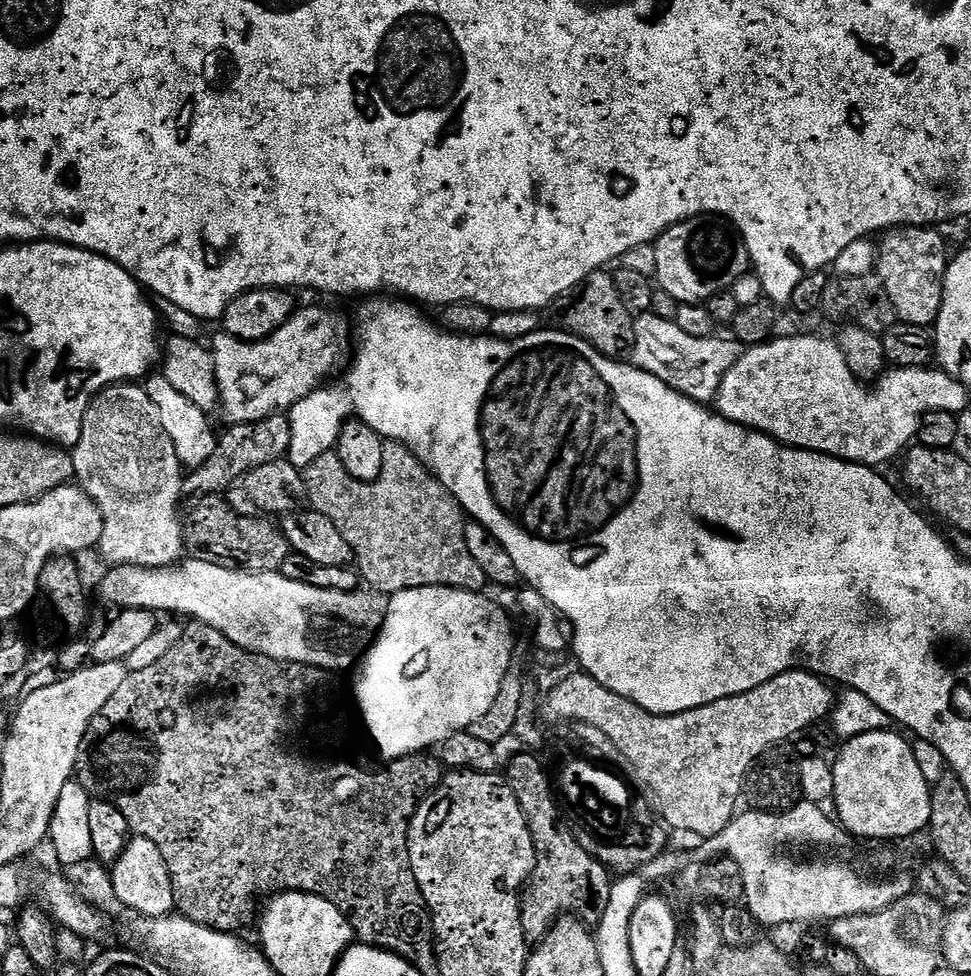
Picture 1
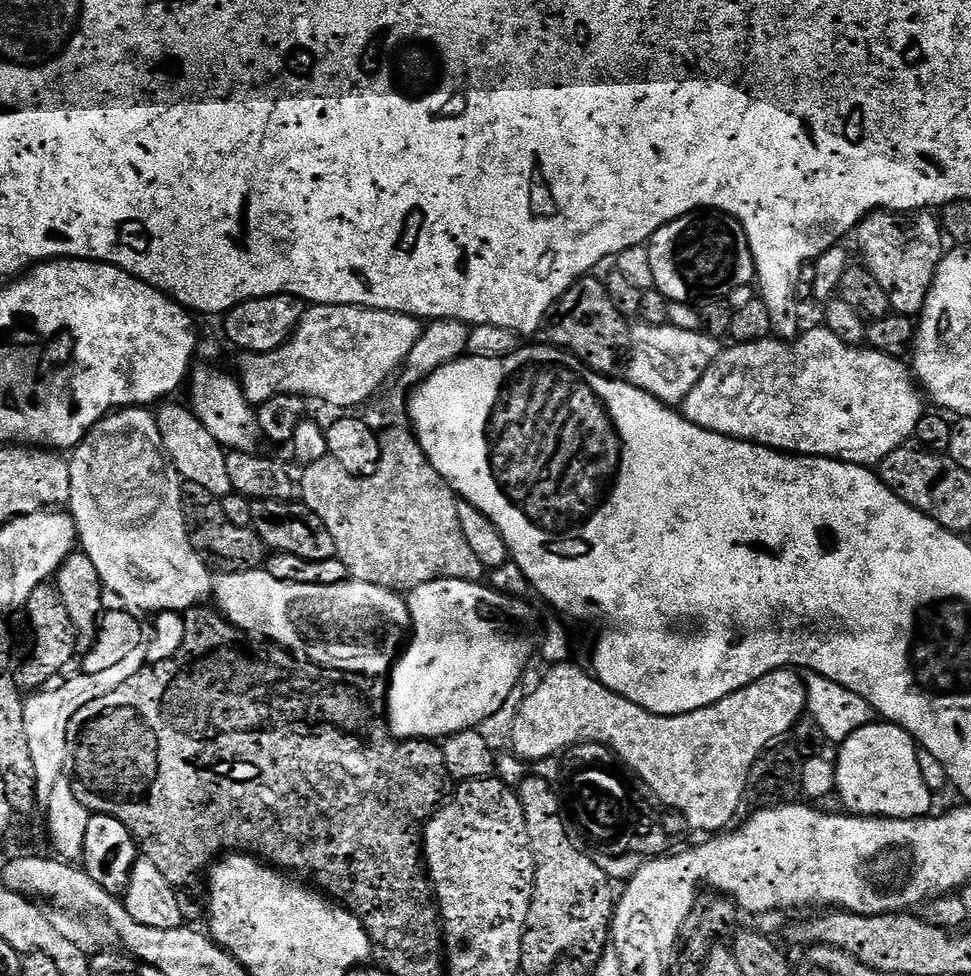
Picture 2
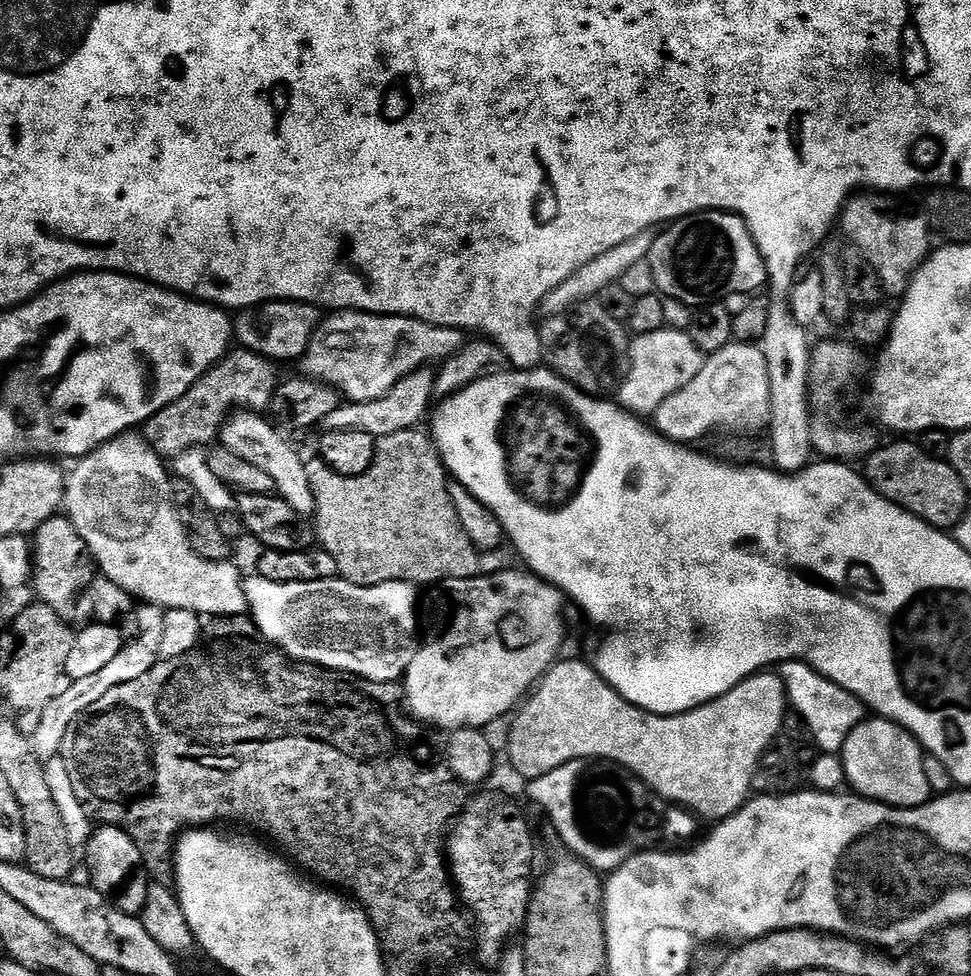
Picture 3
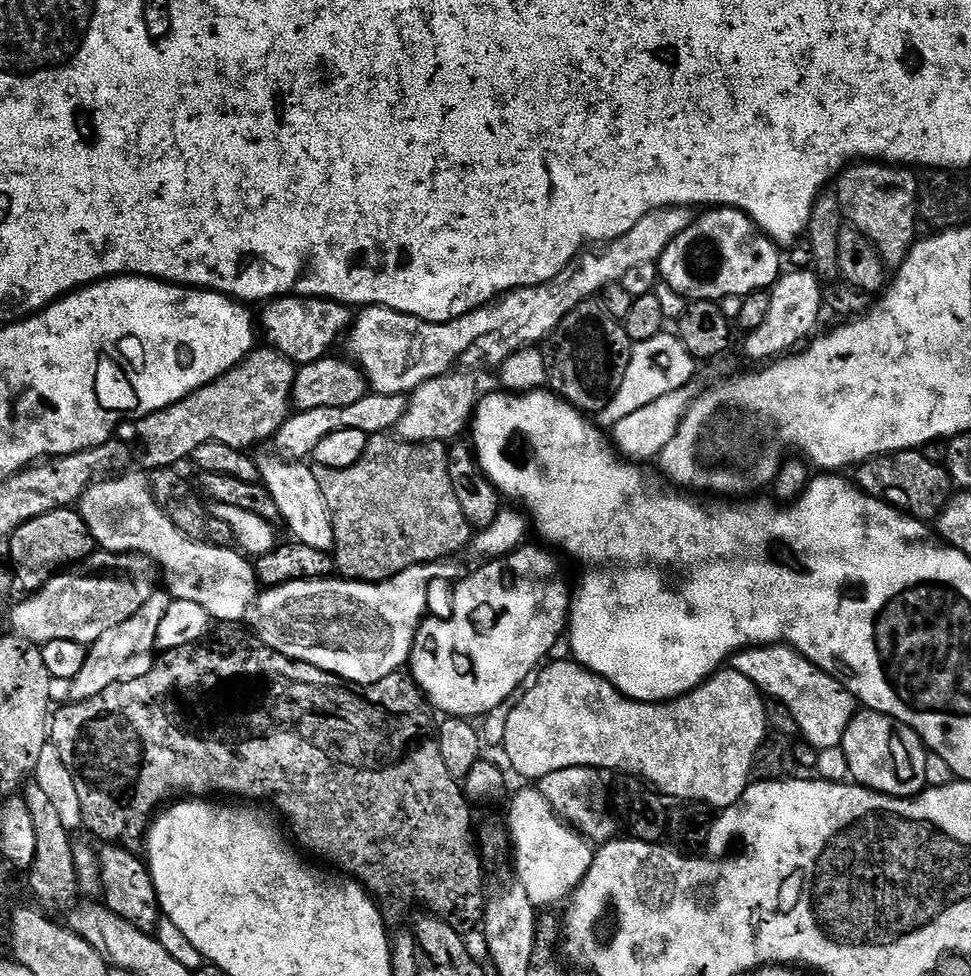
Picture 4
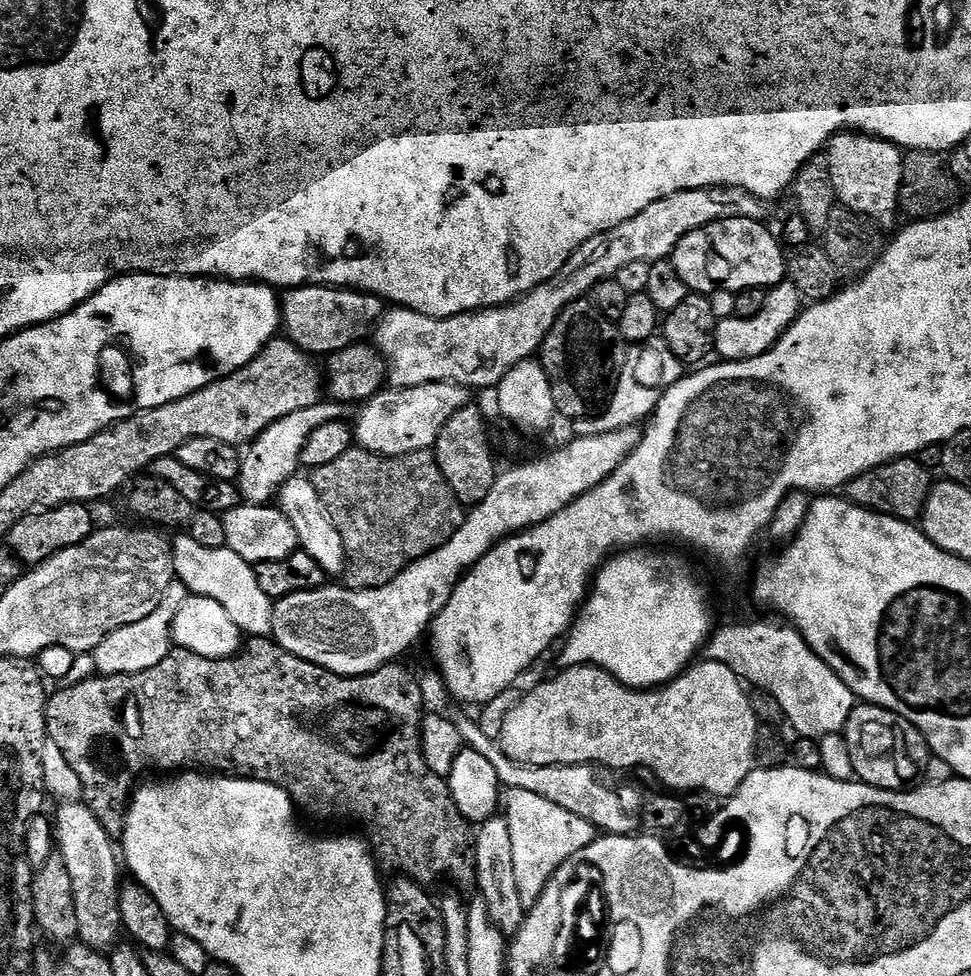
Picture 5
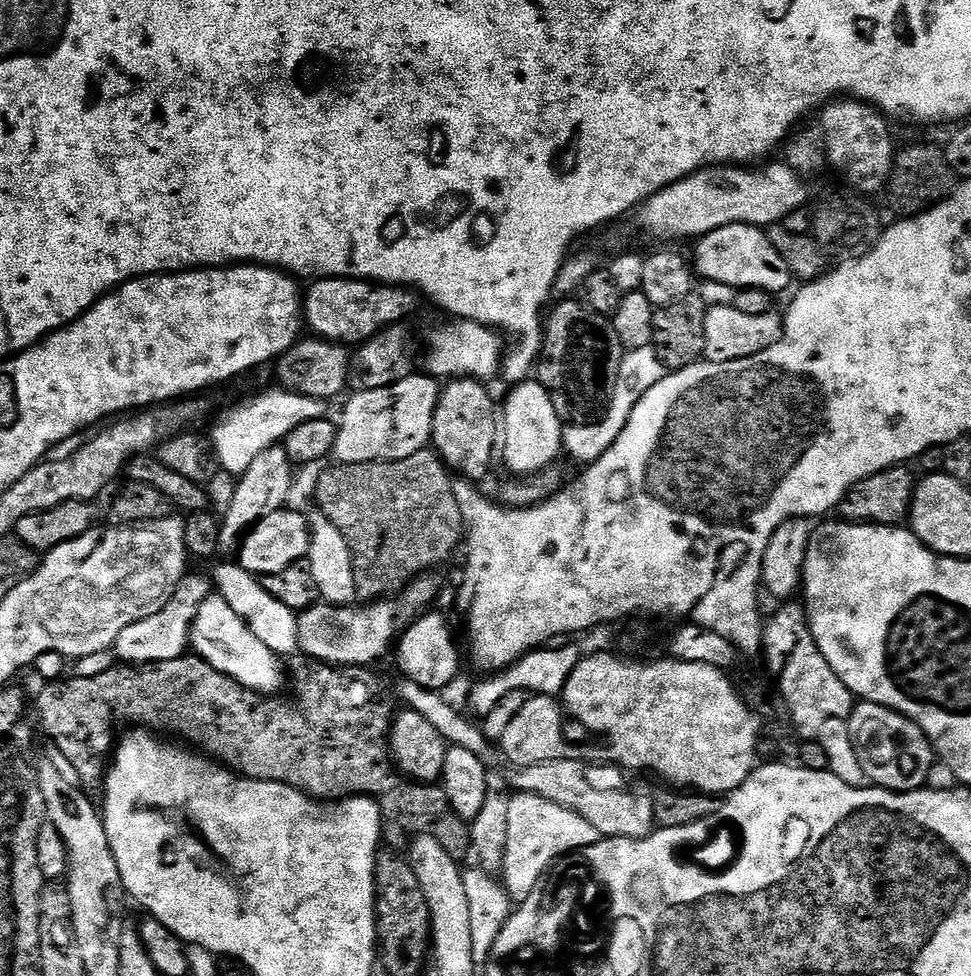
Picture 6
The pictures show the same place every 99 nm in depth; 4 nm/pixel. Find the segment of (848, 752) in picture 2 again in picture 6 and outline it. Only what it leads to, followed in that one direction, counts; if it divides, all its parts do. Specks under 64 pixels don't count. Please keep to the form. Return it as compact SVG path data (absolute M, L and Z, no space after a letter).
M860 702L853 707L852 715L847 721L850 726L850 738L854 738L854 750L858 750L858 762L862 762L862 770L866 770L869 781L875 787L888 788L892 792L914 792L927 785L934 753L928 736L913 720L907 720L901 712L895 712L893 708Z

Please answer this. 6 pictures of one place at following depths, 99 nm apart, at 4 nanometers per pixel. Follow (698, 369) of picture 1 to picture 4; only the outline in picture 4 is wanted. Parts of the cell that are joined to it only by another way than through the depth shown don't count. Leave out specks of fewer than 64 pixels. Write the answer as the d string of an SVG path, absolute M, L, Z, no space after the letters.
M661 334L641 344L633 343L630 366L626 366L626 378L622 378L622 386L618 386L610 406L606 406L598 414L601 425L615 426L618 422L622 422L622 418L634 414L634 410L642 410L642 406L650 406L650 402L658 402L662 394L687 388L693 383L691 380L698 368L697 361L693 360L686 350L679 335L668 335Z

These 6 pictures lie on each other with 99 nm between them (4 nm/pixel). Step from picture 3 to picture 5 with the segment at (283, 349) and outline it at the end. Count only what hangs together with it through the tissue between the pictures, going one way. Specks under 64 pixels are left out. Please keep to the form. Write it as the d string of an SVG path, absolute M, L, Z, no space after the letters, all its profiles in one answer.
M322 284L289 288L280 302L283 335L313 358L327 358L355 344L365 343L375 333L385 311L385 301L379 296L370 296L355 288L329 288Z

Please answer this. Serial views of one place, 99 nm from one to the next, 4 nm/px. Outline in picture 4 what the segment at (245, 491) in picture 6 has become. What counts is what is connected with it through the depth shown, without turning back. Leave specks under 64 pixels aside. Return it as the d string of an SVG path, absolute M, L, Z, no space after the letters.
M370 394L366 398L362 398L362 402L354 402L354 406L342 406L341 408L323 408L322 410L308 410L306 412L296 412L289 415L284 421L274 437L275 451L279 453L285 460L295 460L304 462L309 459L314 450L314 446L318 446L318 442L322 442L322 438L326 438L326 434L334 434L334 430L362 430L369 434L388 434L395 429L396 423L400 421L400 415L408 409L409 397L403 396L377 396Z

